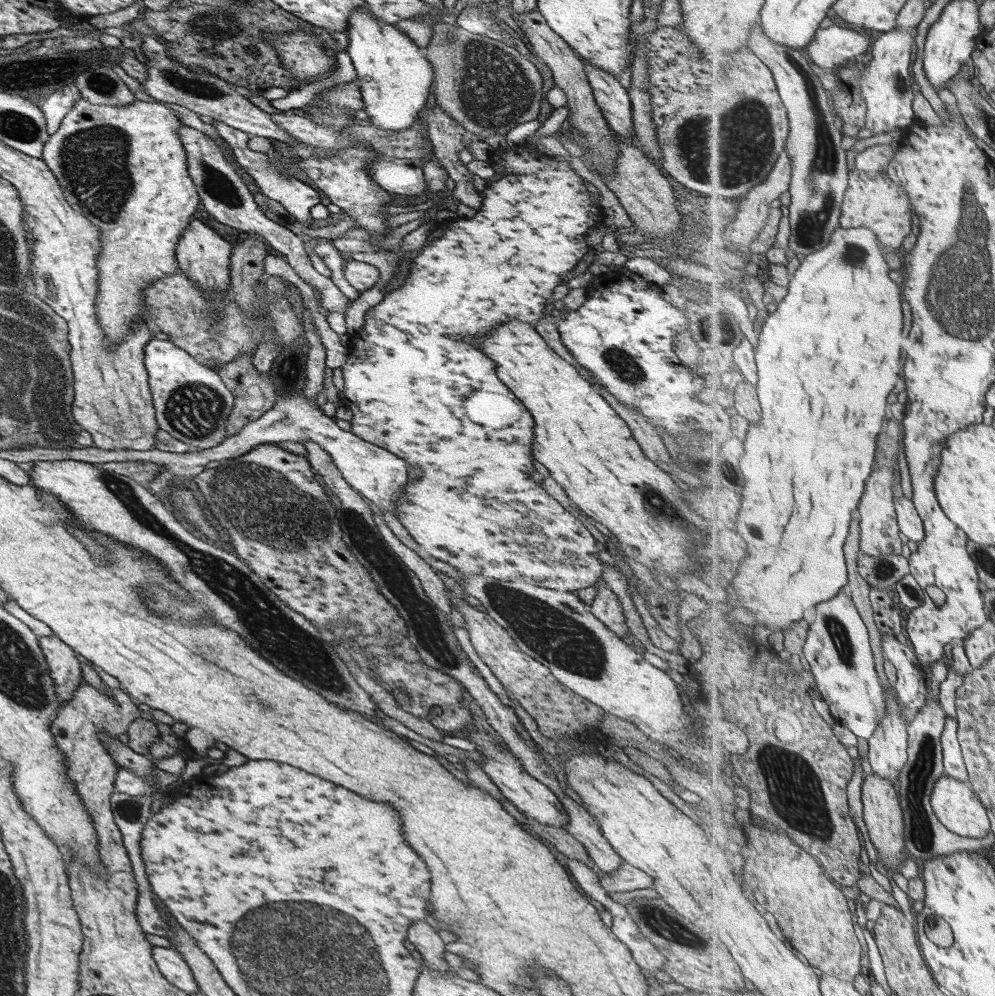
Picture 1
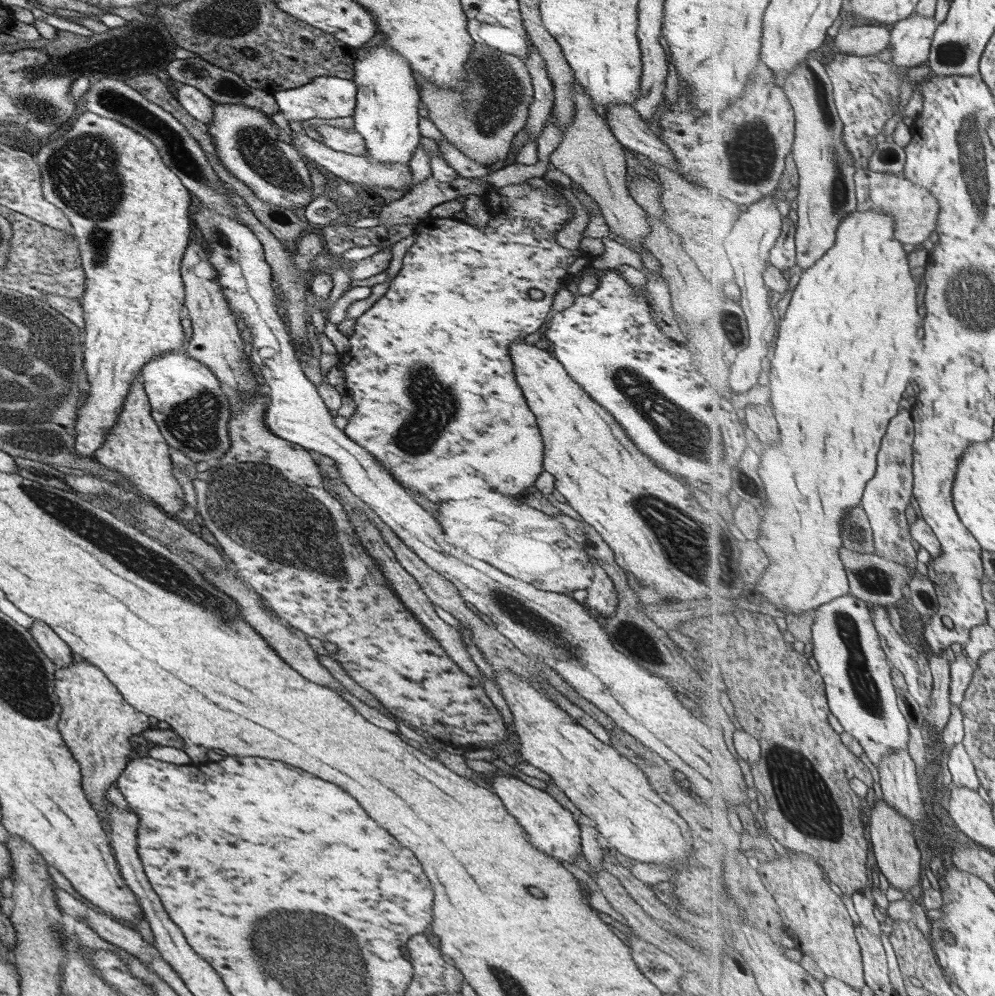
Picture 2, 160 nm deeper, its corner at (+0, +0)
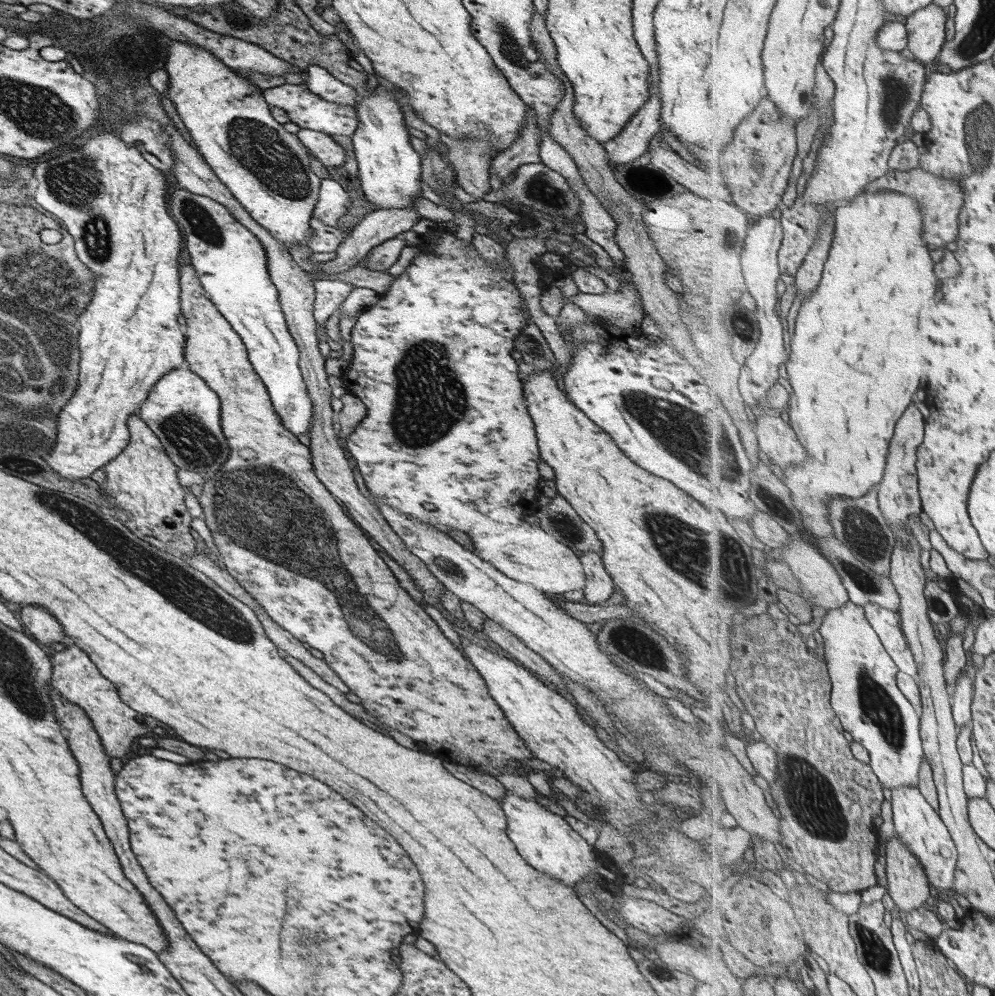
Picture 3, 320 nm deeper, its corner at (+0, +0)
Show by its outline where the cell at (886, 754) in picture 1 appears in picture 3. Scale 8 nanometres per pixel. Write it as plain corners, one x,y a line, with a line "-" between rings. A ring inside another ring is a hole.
899,787
891,792
892,812
894,813
895,833
904,842
905,846
912,850
912,853
920,859
928,876
928,882
933,885
936,891
943,896
946,892
955,891
956,886
956,870
960,857
956,842
953,840
952,834
945,825
937,808
929,805
925,795
918,787

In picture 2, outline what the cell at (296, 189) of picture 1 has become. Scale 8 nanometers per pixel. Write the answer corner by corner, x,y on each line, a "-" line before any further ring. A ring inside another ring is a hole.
171,77
168,79
168,86
174,88
172,90
174,97
191,118
195,118
195,120
208,126
214,111
212,110
214,102
202,92
199,92
194,86
177,82

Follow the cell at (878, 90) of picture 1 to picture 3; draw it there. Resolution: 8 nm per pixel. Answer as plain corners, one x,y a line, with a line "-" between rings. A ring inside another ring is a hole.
932,3
907,17
906,25
910,34
907,49
915,60
929,65
936,62
946,43
947,9

